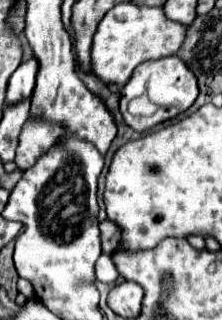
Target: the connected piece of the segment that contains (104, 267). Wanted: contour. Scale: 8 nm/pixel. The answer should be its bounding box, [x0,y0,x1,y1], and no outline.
[95,254,119,283]

